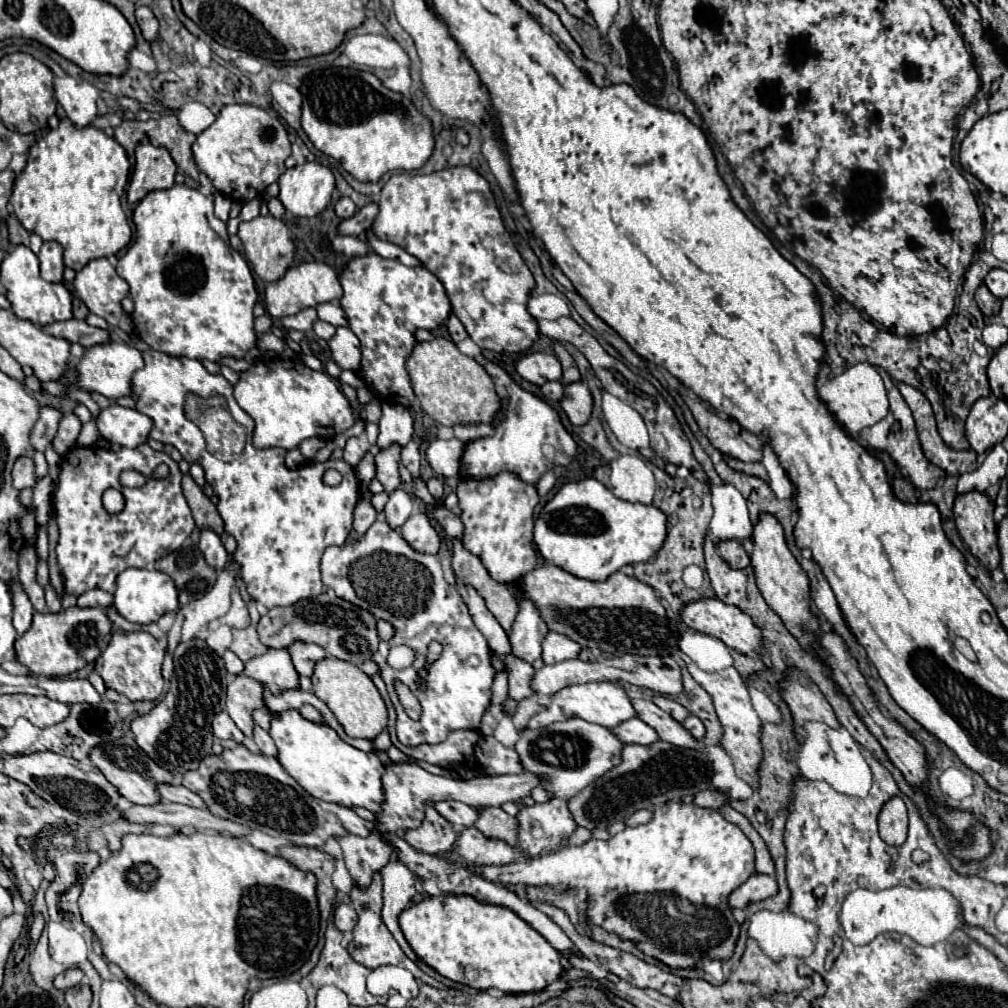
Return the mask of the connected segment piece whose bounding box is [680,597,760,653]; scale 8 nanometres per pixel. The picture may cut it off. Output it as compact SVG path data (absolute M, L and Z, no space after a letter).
M702 597L702 599L698 599L698 603L686 603L686 607L682 607L682 611L680 611L680 617L690 629L712 635L712 637L724 641L728 647L736 649L738 653L752 653L756 647L760 647L760 629L752 623L752 619L746 613L742 613L738 607L726 605L726 603L718 601L716 597L714 599Z

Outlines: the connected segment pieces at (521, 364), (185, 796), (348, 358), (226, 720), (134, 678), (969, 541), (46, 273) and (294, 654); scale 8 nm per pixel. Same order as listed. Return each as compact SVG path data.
M536 351L516 361L516 373L534 385L544 385L546 381L558 381L562 377L562 367L554 355Z
M158 783L158 793L162 799L166 801L174 801L174 803L182 803L182 805L190 805L190 807L204 807L202 799L188 791L182 785L166 785L166 783Z
M338 327L328 345L332 351L332 359L340 369L358 371L361 360L360 341L348 327Z
M226 711L218 713L212 721L212 729L214 729L214 735L218 739L234 739L236 743L242 743L244 741L244 733L234 725L234 721L230 719L230 715Z
M134 631L128 635L114 633L110 637L108 647L102 651L100 659L96 659L94 671L104 679L108 689L118 691L130 701L158 699L164 691L162 659L164 659L164 645L158 639L154 639L150 633L144 631Z
M978 491L958 495L954 503L954 519L956 529L970 553L986 565L988 571L1000 567L1000 551L994 523L994 505L992 501Z
M48 241L42 243L42 249L38 253L38 261L40 261L40 273L46 281L52 283L60 283L62 281L62 271L64 271L64 263L62 263L62 247L56 241Z
M292 643L288 647L288 653L292 657L292 663L294 663L294 669L298 671L298 675L308 675L308 677L312 675L314 663L318 659L328 657L328 653L314 643Z

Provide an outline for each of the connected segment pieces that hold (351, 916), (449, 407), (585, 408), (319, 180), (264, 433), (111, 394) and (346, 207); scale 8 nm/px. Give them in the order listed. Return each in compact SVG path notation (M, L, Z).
M338 905L334 911L334 923L340 931L352 931L358 923L358 915L352 905Z
M436 337L432 341L416 343L414 351L406 359L406 371L422 411L440 425L492 425L500 411L500 397L496 395L494 381L486 369L478 361L462 355L450 339Z
M582 381L568 383L564 387L564 397L560 399L560 407L572 425L584 425L592 411L592 395L588 387Z
M304 163L288 169L278 179L278 199L294 217L314 217L332 199L334 175L320 163Z
M274 357L274 359L254 361L246 371L240 373L240 381L234 385L234 399L256 423L254 447L258 447L258 449L282 447L288 451L292 447L298 447L308 437L320 437L324 441L330 441L356 423L350 403L344 397L344 393L340 391L340 387L336 385L336 381L332 377L328 377L324 371L314 371L314 369L306 367L300 359L288 361L284 357Z
M110 341L104 345L94 345L86 349L82 359L76 363L76 377L74 385L84 389L84 391L98 391L108 399L118 399L130 395L130 377L136 369L140 369L142 363L142 353L136 351L134 347L118 341Z
M340 197L340 201L336 203L334 211L336 211L336 215L338 215L340 219L348 219L348 217L352 217L352 215L354 215L356 205L352 203L352 199L350 199L350 197Z

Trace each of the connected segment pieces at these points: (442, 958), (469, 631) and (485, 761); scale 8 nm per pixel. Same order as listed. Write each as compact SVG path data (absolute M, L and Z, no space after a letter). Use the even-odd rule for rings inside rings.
M426 895L420 901L412 903L398 917L400 929L412 947L412 951L422 959L428 967L438 971L442 977L458 981L462 985L474 989L500 989L506 993L534 993L542 991L546 985L556 981L562 973L560 953L524 919L514 915L508 907L494 907L492 903L478 903L478 899L470 899L470 895ZM466 969L476 969L478 977L468 979L464 975Z
M378 519L364 535L346 541L344 545L330 545L324 551L320 569L324 585L334 589L338 597L374 613L378 619L390 621L398 631L390 641L380 641L374 661L382 669L382 679L386 681L388 695L398 713L396 729L400 743L442 743L452 729L478 729L490 703L490 685L496 671L490 665L490 647L484 635L474 627L456 587L446 583L440 561L434 555L414 551L400 533L392 531L384 519ZM430 641L438 641L442 645L442 653L428 665L426 691L418 691L416 673L420 667L426 667ZM394 645L410 645L416 651L412 667L404 671L388 667L388 649ZM396 681L410 687L420 701L420 721L412 721L400 705L394 691Z
M480 735L474 757L480 765L480 769L488 775L506 775L506 773L522 773L522 765L518 761L518 755L514 749L504 747L500 741L496 741L490 735Z

